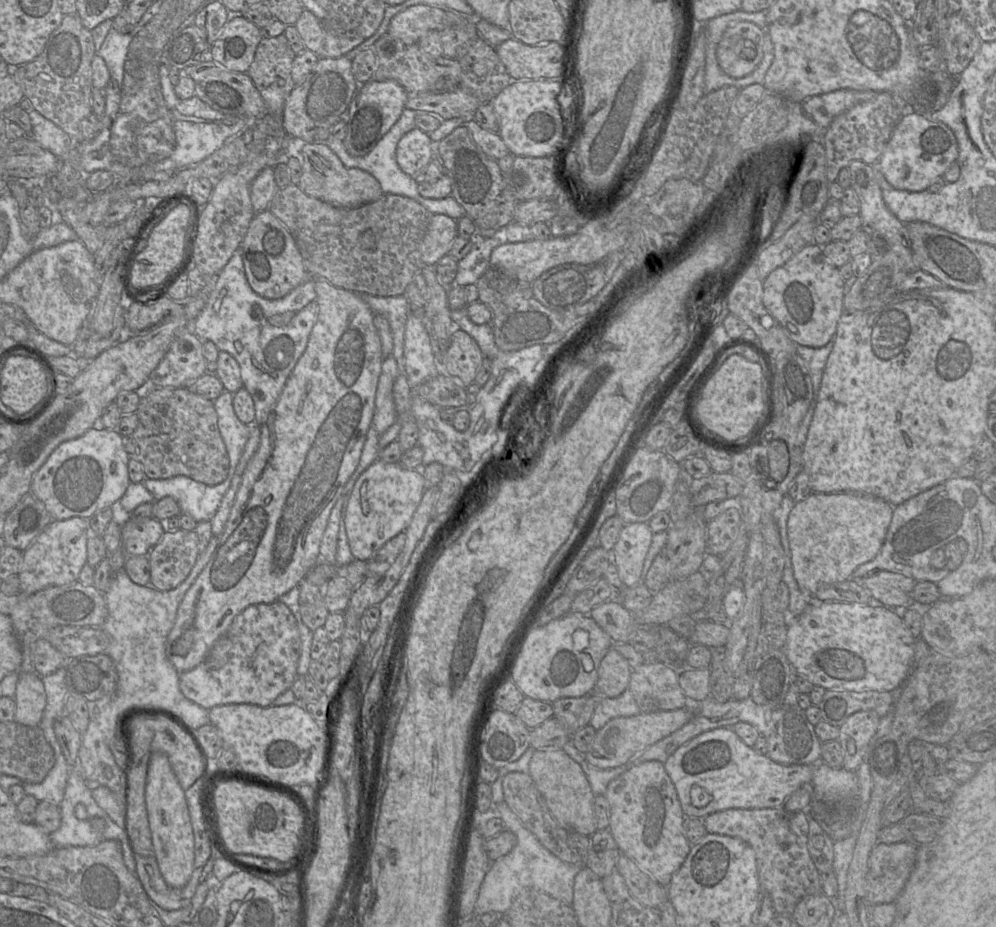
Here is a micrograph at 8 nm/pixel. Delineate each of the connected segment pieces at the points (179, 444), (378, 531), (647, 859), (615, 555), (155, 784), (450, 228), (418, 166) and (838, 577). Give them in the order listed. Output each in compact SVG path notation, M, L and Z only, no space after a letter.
M187 387L178 388L146 388L141 392L141 398L138 409L135 412L138 416L138 426L135 431L128 437L123 437L123 445L130 459L139 461L144 468L145 477L147 479L168 479L178 475L187 476L197 482L204 483L208 486L215 486L222 483L229 472L229 456L223 442L218 427L218 415L214 407L214 402L200 395L190 392Z
M377 459L357 479L345 515L350 550L358 560L367 561L386 542L409 526L425 491L421 469L405 469L399 463Z
M652 760L630 768L608 784L604 796L610 805L609 830L620 852L668 887L692 845L685 834L686 816L664 764Z
M646 522L625 524L621 529L612 549L612 562L624 586L632 586L640 581L653 534Z
M154 752L148 762L145 800L154 856L168 886L181 888L187 884L194 869L195 843L184 790L163 752Z
M433 214L420 246L420 261L424 266L435 266L458 236L457 220L443 214Z
M416 127L404 134L396 147L398 166L410 176L426 167L434 156L435 144L429 134Z
M811 493L795 503L787 531L799 587L814 594L822 586L846 581L859 566L873 560L885 541L893 510L885 500L860 493Z

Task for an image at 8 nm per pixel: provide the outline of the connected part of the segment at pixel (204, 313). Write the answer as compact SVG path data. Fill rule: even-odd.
M239 247L232 255L222 271L210 283L210 292L205 307L195 319L192 332L202 341L212 341L219 351L229 353L238 362L241 371L243 387L250 393L255 407L255 423L264 424L275 408L287 379L301 355L304 353L309 336L317 321L319 306L316 302L314 277L309 277L280 299L267 299L253 291L246 278L242 250ZM286 312L297 312L289 324L275 327L270 324L274 315Z

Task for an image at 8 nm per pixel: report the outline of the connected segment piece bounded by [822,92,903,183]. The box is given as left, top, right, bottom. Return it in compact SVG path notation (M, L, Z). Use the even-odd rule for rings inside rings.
M880 92L872 100L860 102L834 118L822 137L826 151L828 181L835 182L839 171L848 167L853 160L876 165L902 115L893 102L892 94Z

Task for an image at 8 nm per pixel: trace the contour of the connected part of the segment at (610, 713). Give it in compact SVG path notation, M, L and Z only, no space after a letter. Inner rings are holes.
M628 688L615 698L596 694L596 706L589 725L598 731L611 719L631 717L640 713L641 710Z

